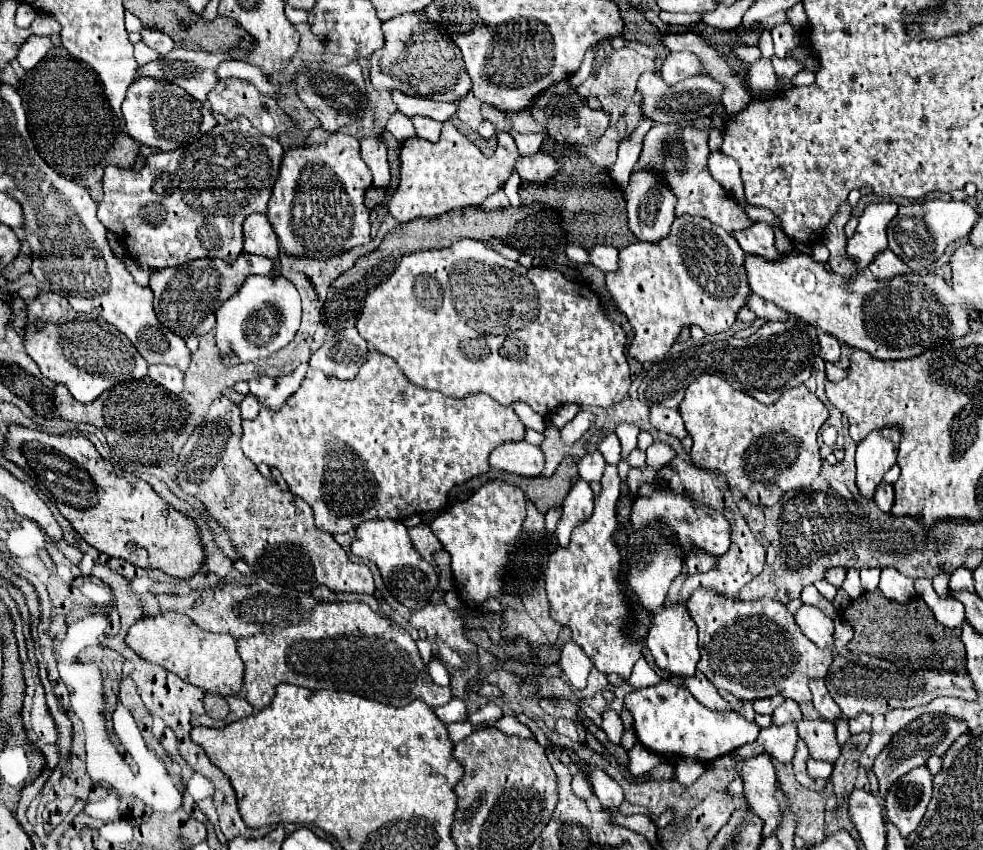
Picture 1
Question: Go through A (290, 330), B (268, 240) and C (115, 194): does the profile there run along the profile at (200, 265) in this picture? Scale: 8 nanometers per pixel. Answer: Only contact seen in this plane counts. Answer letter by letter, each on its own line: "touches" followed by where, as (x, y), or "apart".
A: touches (235, 293)
B: touches (262, 255)
C: touches (199, 257)

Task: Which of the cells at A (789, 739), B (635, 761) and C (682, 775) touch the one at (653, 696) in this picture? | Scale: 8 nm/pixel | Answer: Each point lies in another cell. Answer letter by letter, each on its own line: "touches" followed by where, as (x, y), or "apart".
A: touches (750, 742)
B: touches (649, 749)
C: touches (694, 759)

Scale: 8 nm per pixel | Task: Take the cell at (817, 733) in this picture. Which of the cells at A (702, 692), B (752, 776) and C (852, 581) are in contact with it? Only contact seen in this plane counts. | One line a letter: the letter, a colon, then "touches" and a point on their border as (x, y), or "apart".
A: apart
B: apart
C: apart

